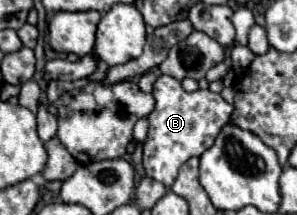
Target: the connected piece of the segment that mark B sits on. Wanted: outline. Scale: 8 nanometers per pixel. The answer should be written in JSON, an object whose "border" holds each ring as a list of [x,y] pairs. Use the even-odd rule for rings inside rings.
{"border":[[[164,74],[158,76],[152,94],[156,100],[156,108],[148,116],[150,128],[144,142],[144,168],[150,178],[170,188],[178,176],[180,166],[192,156],[202,156],[214,144],[216,136],[230,122],[232,104],[210,90],[186,92],[178,80]]]}

